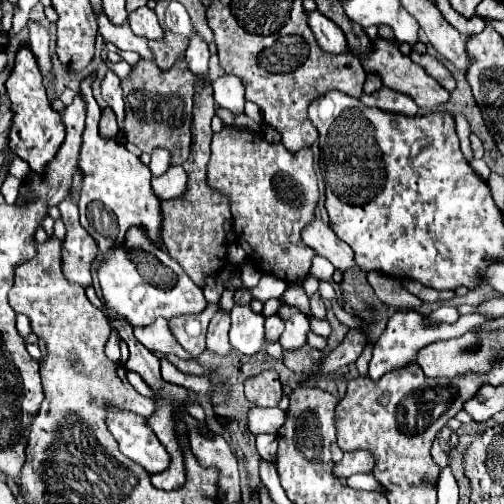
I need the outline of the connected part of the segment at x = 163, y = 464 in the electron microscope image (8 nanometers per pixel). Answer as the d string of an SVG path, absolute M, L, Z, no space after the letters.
M106 404L106 424L118 440L122 454L140 464L148 474L158 474L170 466L170 454L154 438L154 432L146 426L146 418Z

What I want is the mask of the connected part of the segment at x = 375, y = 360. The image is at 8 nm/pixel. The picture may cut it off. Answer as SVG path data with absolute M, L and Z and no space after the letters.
M398 312L398 314L394 314L394 318L390 318L388 328L384 330L384 334L378 338L378 342L374 346L374 354L370 360L370 378L378 380L386 372L410 364L412 360L416 360L416 354L422 346L428 346L430 342L436 342L436 340L458 338L458 336L474 330L476 326L484 324L486 320L488 318L484 318L480 314L466 314L466 316L460 316L454 324L430 324L428 326L428 324L424 324L424 316L418 312Z

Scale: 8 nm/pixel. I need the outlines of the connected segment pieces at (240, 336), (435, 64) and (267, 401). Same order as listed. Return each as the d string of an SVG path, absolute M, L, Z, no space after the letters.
M234 306L232 328L230 328L230 344L242 354L256 354L264 348L264 316L256 314L250 306Z
M412 52L410 58L412 58L418 66L422 66L422 68L426 70L426 74L432 76L432 78L434 78L440 86L444 86L448 92L452 92L452 90L456 88L456 80L452 78L452 74L450 74L450 72L448 72L448 70L434 58L434 56Z
M262 372L254 378L248 378L244 382L244 388L246 398L254 400L256 406L278 406L282 398L282 384L274 372Z

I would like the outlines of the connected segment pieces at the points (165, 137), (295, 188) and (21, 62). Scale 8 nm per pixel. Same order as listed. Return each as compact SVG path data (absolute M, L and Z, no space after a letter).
M180 58L178 64L174 64L168 72L162 72L154 62L148 60L136 62L130 76L122 80L122 90L126 102L126 140L148 154L152 154L154 148L166 148L172 154L172 164L180 166L190 154L192 96L196 90L194 74L190 74L184 58Z
M224 126L222 132L214 134L212 138L212 156L210 156L210 162L208 162L208 184L216 190L222 190L230 202L232 202L232 220L234 220L234 232L236 232L236 240L238 244L246 250L246 258L254 264L258 264L262 268L262 272L266 274L274 274L278 276L280 280L284 280L286 284L292 284L296 280L302 280L306 278L306 274L310 272L310 266L312 266L312 258L314 258L314 250L310 250L302 238L300 238L300 232L304 230L304 226L308 226L312 220L314 220L314 210L316 210L316 204L318 204L318 182L316 182L316 172L314 172L314 166L312 166L312 150L310 148L304 148L296 154L288 152L282 144L270 144L266 142L260 134L256 132L250 132L250 130L242 130L242 128L234 128L234 126Z
M20 48L16 54L16 66L6 82L6 90L8 96L14 104L14 122L10 128L10 152L20 156L22 160L26 160L30 164L30 170L36 174L42 174L42 170L46 170L46 166L50 164L50 158L54 158L54 154L58 154L64 136L66 136L66 128L62 124L60 114L52 108L52 102L48 100L46 94L46 86L42 82L42 74L38 70L38 64L34 62L34 56L30 50Z

